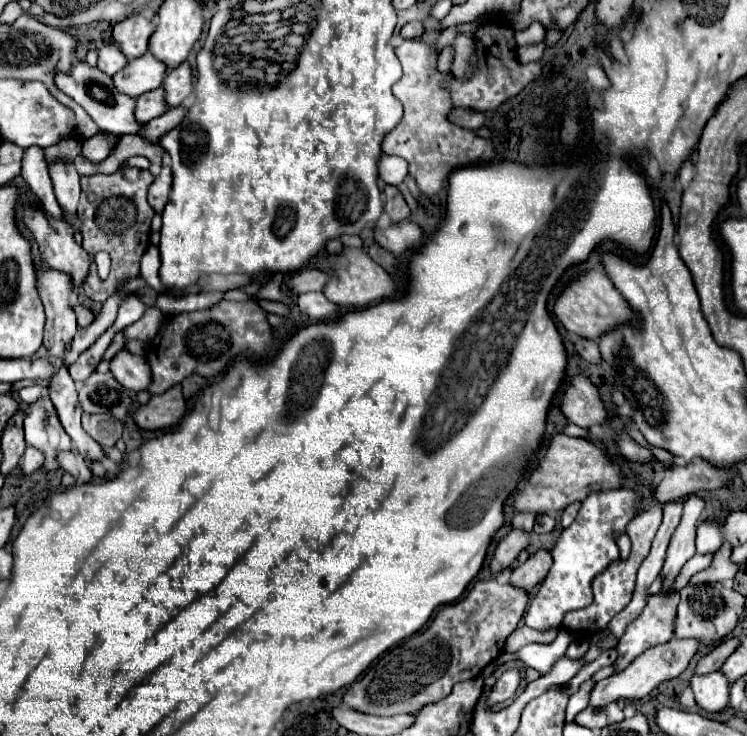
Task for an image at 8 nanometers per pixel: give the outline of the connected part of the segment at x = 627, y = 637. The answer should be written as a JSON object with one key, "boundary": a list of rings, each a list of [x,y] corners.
{"boundary":[[[652,595],[640,617],[626,627],[622,639],[618,641],[618,657],[612,663],[614,671],[618,673],[626,669],[626,665],[630,665],[646,649],[668,643],[672,635],[664,635],[664,631],[672,631],[674,617],[676,613],[664,613],[664,597]]]}

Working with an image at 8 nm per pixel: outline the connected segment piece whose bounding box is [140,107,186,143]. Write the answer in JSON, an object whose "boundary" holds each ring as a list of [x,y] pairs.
{"boundary":[[[184,107],[168,109],[164,115],[160,115],[160,117],[152,119],[152,121],[148,121],[148,123],[146,123],[146,131],[142,131],[140,135],[146,137],[146,139],[150,139],[152,143],[158,143],[158,139],[160,139],[166,131],[174,129],[174,127],[184,119],[184,113],[186,113]]]}

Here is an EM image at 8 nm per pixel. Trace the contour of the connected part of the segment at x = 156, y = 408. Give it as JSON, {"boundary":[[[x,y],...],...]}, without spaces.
{"boundary":[[[174,385],[162,395],[152,395],[150,403],[140,407],[134,419],[142,429],[168,429],[176,427],[186,411],[182,385]]]}

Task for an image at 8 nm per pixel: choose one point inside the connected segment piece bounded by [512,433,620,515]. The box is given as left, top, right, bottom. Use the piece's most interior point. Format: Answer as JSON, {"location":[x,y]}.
{"location":[571,468]}

